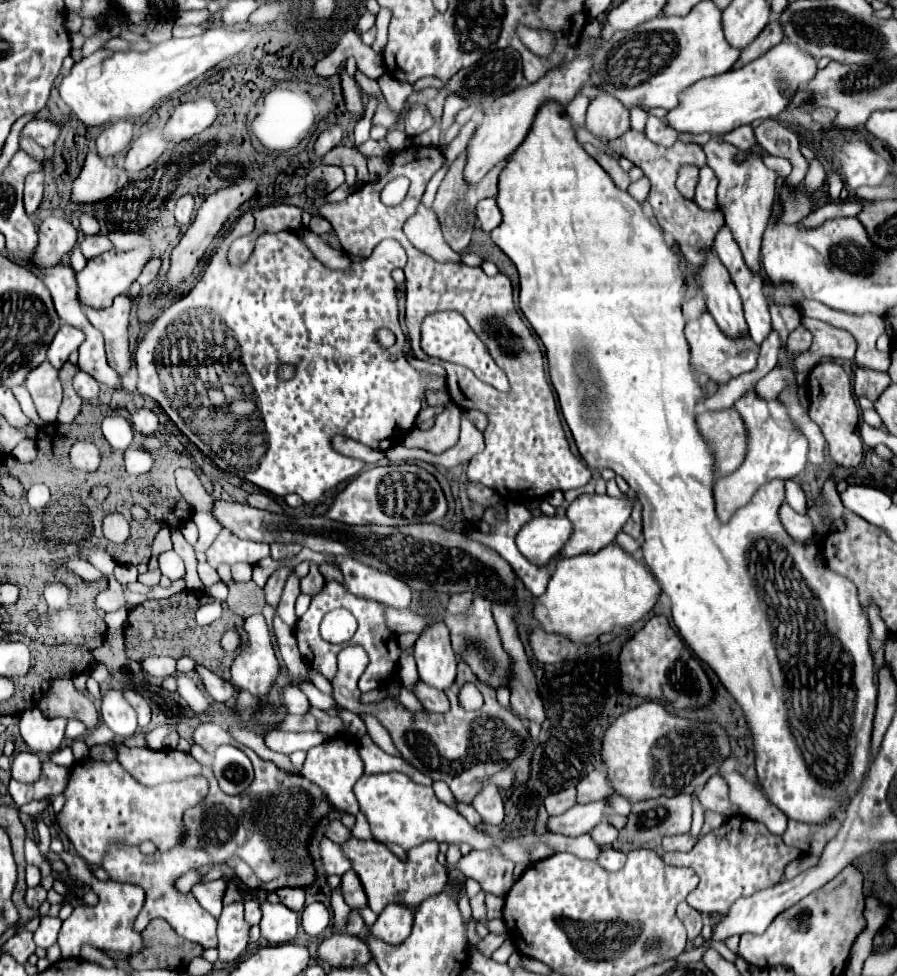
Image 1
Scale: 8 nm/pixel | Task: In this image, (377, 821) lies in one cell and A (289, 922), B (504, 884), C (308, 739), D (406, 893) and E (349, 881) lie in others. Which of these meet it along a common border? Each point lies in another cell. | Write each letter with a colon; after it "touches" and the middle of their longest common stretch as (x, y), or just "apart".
A: apart
B: touches (484, 849)
C: apart
D: touches (423, 842)
E: apart

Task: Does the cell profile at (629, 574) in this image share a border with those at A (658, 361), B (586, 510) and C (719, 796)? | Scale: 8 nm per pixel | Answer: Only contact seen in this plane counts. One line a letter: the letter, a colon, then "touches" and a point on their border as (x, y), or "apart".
A: touches (654, 577)
B: touches (588, 552)
C: apart

